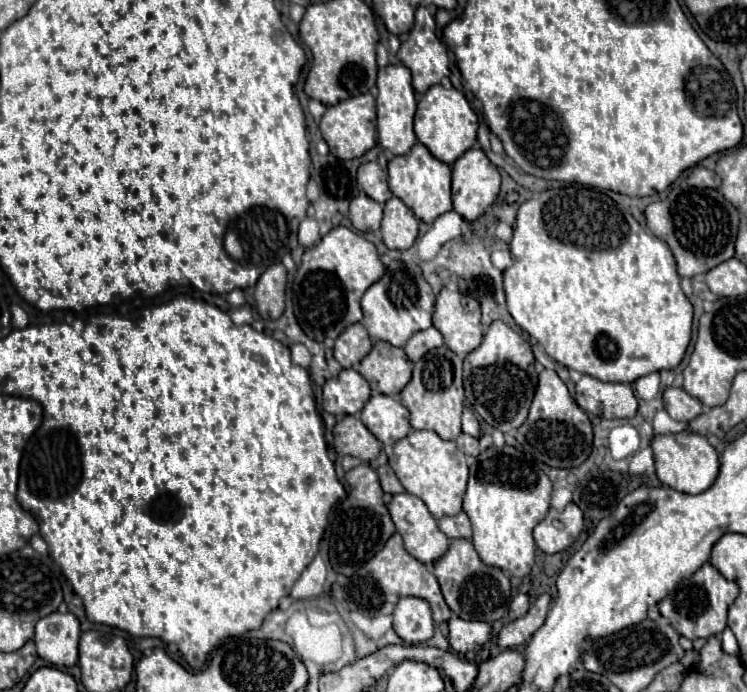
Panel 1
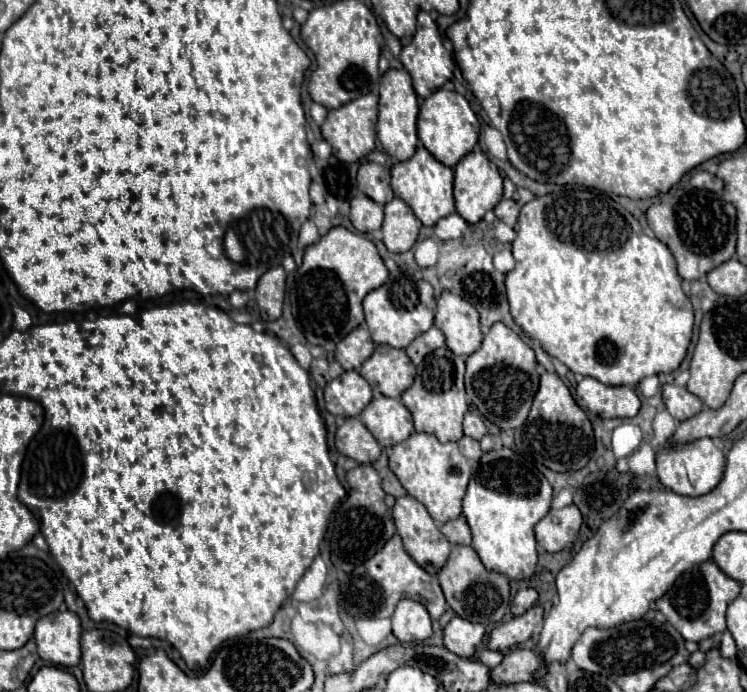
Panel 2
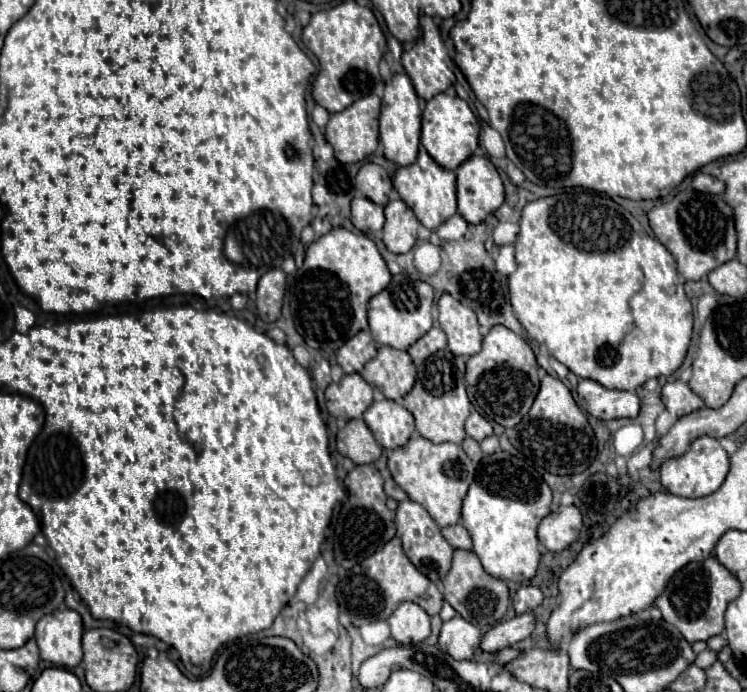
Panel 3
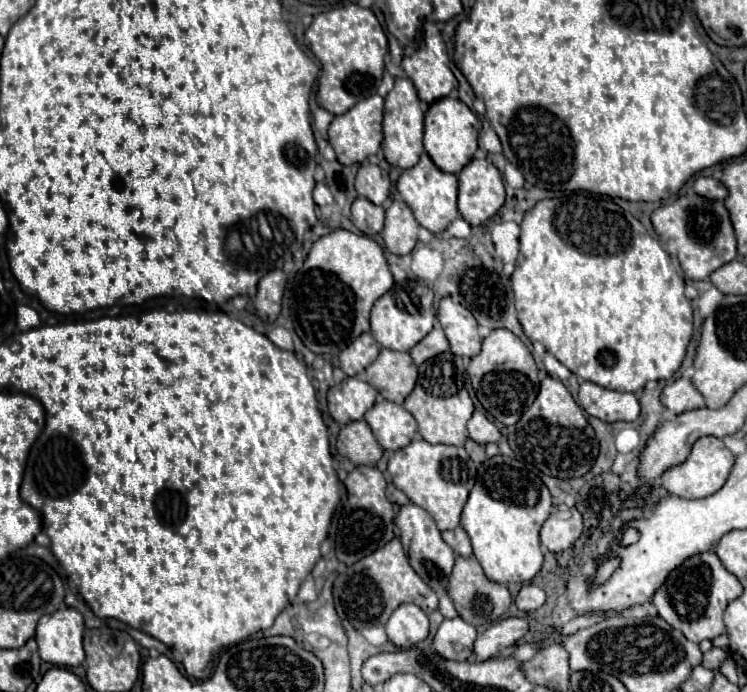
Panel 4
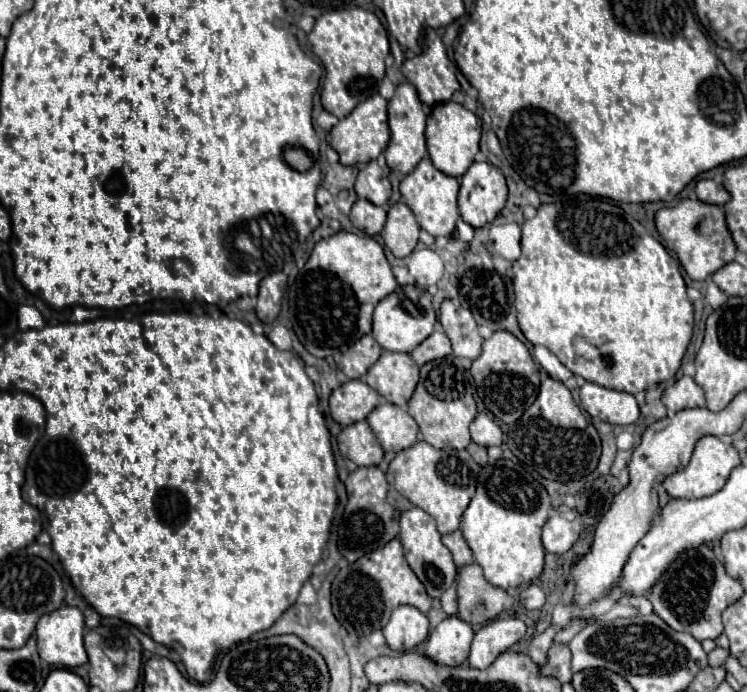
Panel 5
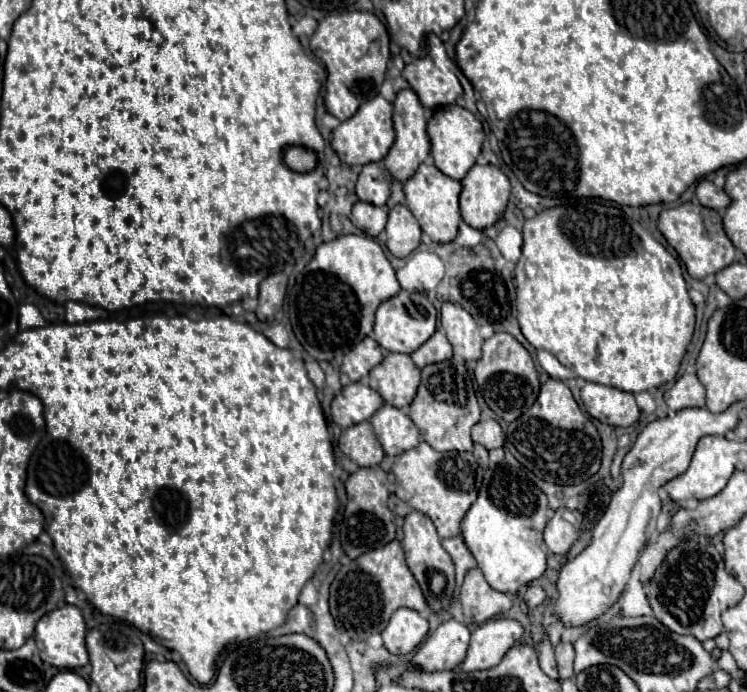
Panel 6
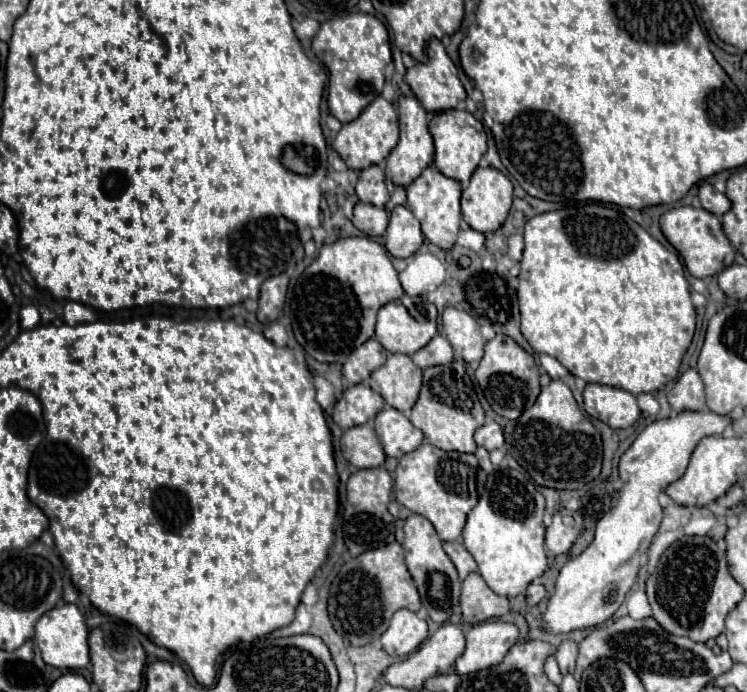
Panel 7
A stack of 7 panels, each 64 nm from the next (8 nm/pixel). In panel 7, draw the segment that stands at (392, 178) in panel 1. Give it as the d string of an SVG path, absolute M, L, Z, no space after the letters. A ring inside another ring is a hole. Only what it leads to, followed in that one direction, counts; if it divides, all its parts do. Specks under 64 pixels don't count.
M432 164L426 166L422 170L422 174L414 182L410 182L406 186L408 208L420 220L424 236L432 244L436 244L436 246L440 246L444 250L450 250L454 246L458 230L460 230L460 220L462 220L462 214L460 214L460 190L462 190L460 182L444 176Z

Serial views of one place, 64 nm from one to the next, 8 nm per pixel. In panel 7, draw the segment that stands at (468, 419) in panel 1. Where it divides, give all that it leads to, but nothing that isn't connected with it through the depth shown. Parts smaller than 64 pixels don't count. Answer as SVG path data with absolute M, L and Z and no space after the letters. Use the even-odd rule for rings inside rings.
M488 422L474 432L474 440L478 446L484 446L488 452L504 446L504 432L498 422Z

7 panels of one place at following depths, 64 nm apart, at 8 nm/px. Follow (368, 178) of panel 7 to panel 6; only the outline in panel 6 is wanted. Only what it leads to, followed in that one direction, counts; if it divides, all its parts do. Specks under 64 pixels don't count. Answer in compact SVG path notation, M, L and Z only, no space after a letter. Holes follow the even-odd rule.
M370 162L362 168L356 182L356 194L360 200L376 206L384 206L390 198L390 184L384 178L384 170L376 162Z

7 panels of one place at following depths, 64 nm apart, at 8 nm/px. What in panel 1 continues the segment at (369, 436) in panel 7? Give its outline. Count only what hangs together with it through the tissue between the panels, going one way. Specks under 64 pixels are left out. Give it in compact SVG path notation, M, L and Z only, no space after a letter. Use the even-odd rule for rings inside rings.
M344 416L342 422L334 426L334 448L338 454L350 454L362 462L378 458L382 444L376 436L360 422L358 416Z

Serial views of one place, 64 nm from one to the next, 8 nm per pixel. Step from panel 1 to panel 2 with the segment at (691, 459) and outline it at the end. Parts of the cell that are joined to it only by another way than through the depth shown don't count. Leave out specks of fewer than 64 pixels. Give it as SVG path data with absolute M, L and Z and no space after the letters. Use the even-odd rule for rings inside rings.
M698 438L682 446L668 440L656 450L656 468L658 478L666 488L684 492L684 496L702 496L716 488L716 480L720 480L720 468L724 468L724 452L714 446L710 438Z

